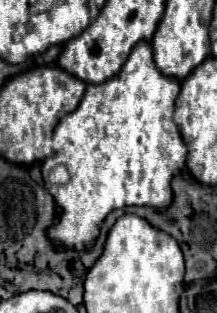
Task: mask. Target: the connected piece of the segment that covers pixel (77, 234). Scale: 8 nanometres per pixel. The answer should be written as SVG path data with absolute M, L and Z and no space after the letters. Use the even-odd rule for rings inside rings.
M147 42L133 46L127 62L123 68L103 84L89 84L85 96L77 108L69 116L61 118L53 132L55 154L43 162L43 180L49 194L55 198L57 206L61 208L59 222L47 228L47 238L53 242L55 250L75 250L87 252L95 246L97 236L101 232L101 224L105 222L107 214L115 208L123 206L153 206L159 212L167 210L173 202L171 178L177 170L185 166L187 146L179 134L177 124L173 122L175 100L179 96L179 82L169 80L157 72L153 64L153 50ZM65 164L69 170L67 184L49 184L47 176L57 166Z

